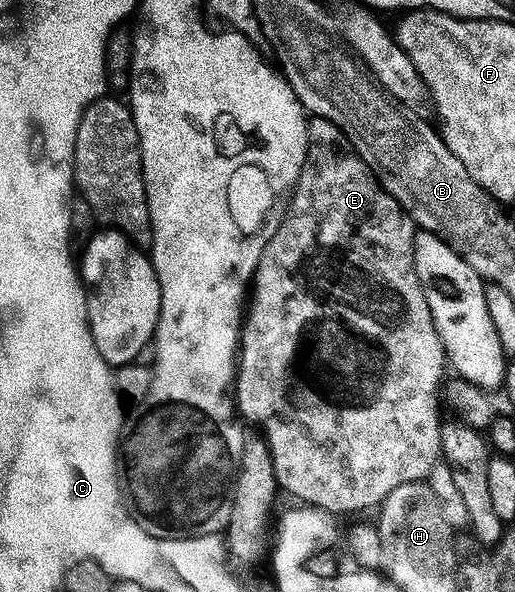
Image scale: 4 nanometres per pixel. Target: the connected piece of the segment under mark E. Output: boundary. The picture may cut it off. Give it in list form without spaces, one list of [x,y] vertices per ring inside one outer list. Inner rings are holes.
[[[314,118],[308,124],[307,130],[309,132],[309,144],[305,150],[305,160],[301,166],[301,171],[297,174],[297,184],[293,187],[292,195],[289,196],[289,207],[285,210],[285,216],[281,219],[279,229],[275,229],[271,241],[267,241],[267,245],[259,257],[257,271],[253,275],[251,298],[248,300],[247,310],[243,315],[243,326],[239,332],[239,364],[235,380],[235,407],[242,420],[250,419],[251,422],[258,423],[262,427],[260,430],[263,432],[265,442],[269,445],[269,452],[275,465],[277,486],[284,494],[286,491],[287,494],[294,495],[297,499],[302,499],[305,502],[302,504],[318,511],[328,511],[330,513],[338,513],[337,511],[365,511],[368,507],[376,508],[391,493],[391,489],[399,489],[399,485],[428,480],[429,474],[433,472],[433,466],[442,458],[441,424],[443,414],[441,415],[440,409],[437,408],[437,397],[439,401],[439,396],[443,391],[443,380],[446,378],[447,360],[445,350],[441,344],[441,338],[435,329],[435,321],[431,317],[431,309],[427,305],[427,297],[423,293],[423,285],[419,285],[419,273],[415,273],[415,237],[419,230],[417,224],[401,208],[399,201],[395,201],[395,197],[391,197],[391,193],[387,193],[387,189],[383,189],[380,181],[373,176],[373,170],[362,161],[357,150],[351,145],[351,141],[337,126],[326,119]]]

